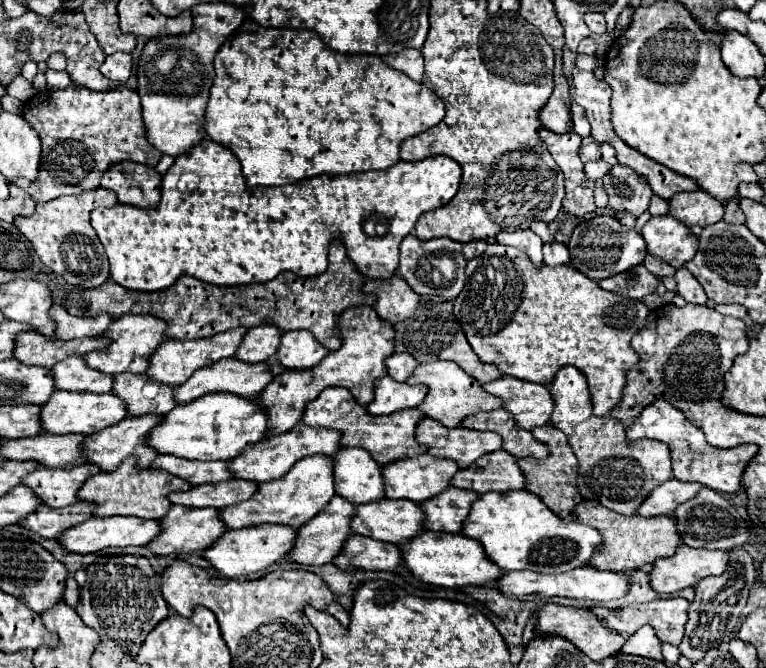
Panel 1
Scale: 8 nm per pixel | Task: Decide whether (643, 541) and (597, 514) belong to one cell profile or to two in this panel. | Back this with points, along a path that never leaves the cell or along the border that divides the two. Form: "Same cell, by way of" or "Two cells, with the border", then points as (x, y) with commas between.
Same cell, by way of (622, 522)

